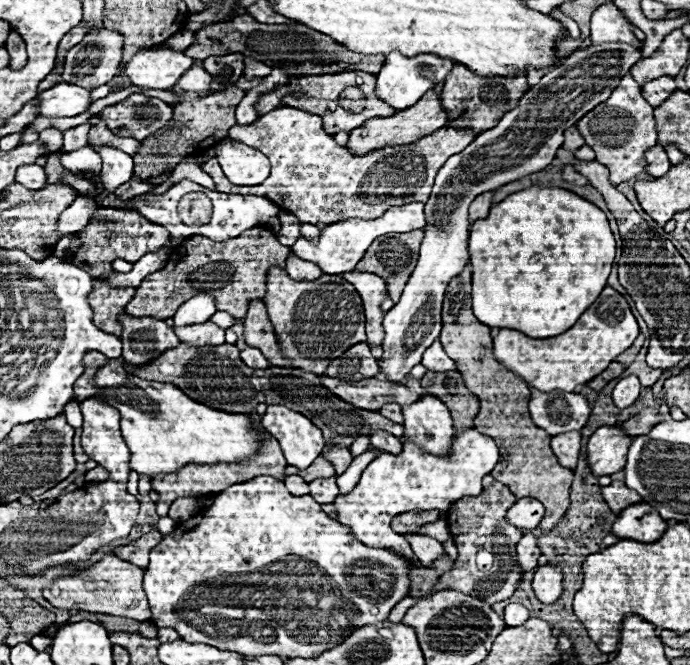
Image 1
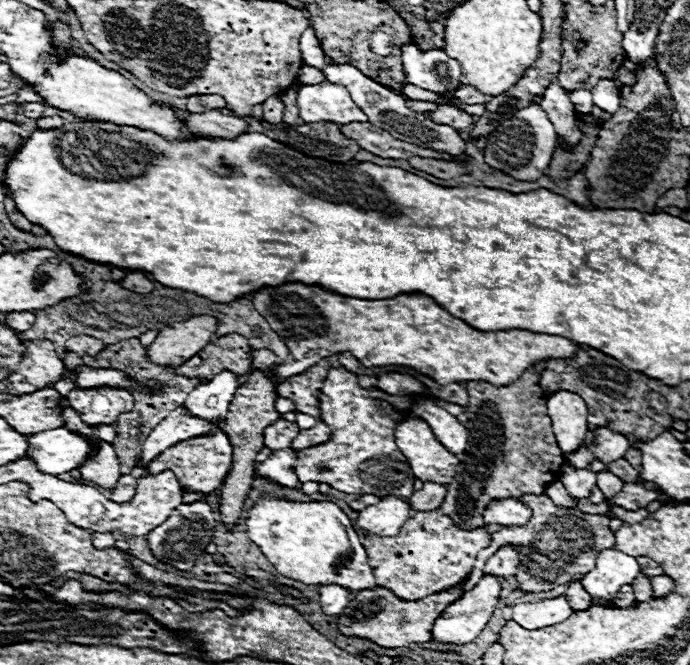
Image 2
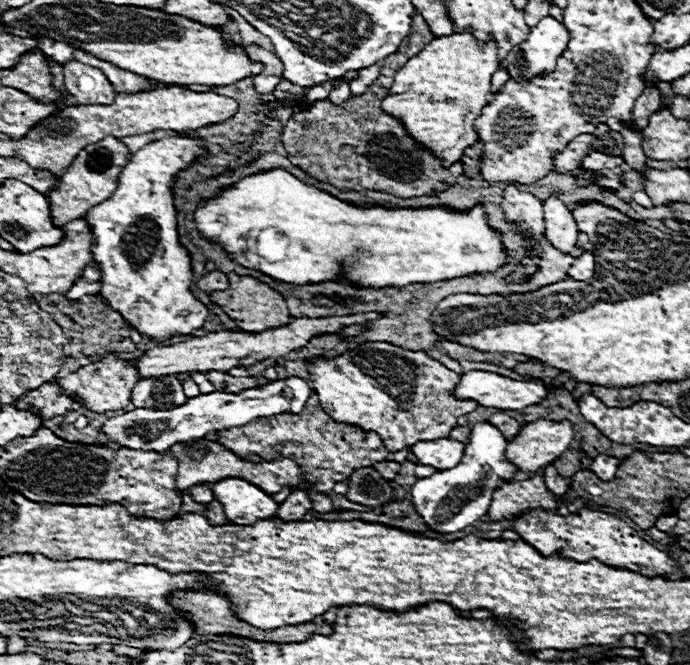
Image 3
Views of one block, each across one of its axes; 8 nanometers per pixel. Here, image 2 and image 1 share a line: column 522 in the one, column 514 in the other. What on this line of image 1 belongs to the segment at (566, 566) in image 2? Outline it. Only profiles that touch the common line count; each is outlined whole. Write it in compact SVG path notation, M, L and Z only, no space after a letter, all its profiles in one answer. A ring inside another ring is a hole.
M492 476L484 478L484 490L476 498L462 498L454 502L448 510L448 526L452 532L452 540L458 546L458 562L454 568L440 578L432 592L438 590L458 590L468 596L476 596L488 604L496 604L500 600L510 598L522 580L522 570L516 566L516 576L508 576L508 564L516 564L516 542L520 542L520 528L512 526L504 520L508 506L518 498L506 488L500 486Z

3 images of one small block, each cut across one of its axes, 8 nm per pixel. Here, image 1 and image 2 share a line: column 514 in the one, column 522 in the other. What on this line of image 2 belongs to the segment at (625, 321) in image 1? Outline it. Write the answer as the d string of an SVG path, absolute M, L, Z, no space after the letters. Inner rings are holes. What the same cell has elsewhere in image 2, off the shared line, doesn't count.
M284 284L284 286L276 286L276 288L262 288L258 292L254 292L250 296L254 308L266 318L270 320L270 326L280 334L280 338L284 338L286 346L290 348L290 354L288 358L284 358L282 364L276 364L272 366L272 374L274 374L274 380L276 382L282 382L284 378L280 374L302 374L304 370L308 370L310 366L314 366L320 358L328 358L332 354L340 354L340 352L352 352L354 358L358 358L364 366L372 368L372 366L410 366L430 378L436 378L436 382L468 382L468 380L486 380L494 386L508 386L508 382L514 382L516 378L520 378L520 374L528 368L528 366L534 366L536 362L540 360L566 360L566 358L574 358L576 350L580 350L578 344L572 344L568 338L562 338L562 336L546 336L546 334L536 334L534 332L528 332L528 330L508 330L508 332L480 332L480 330L474 330L470 328L466 322L450 316L444 308L440 308L432 298L428 296L422 296L422 294L400 294L396 298L390 298L390 300L360 300L360 298L348 298L348 296L338 296L338 294L330 294L322 288L316 288L316 286L304 286L304 284Z

